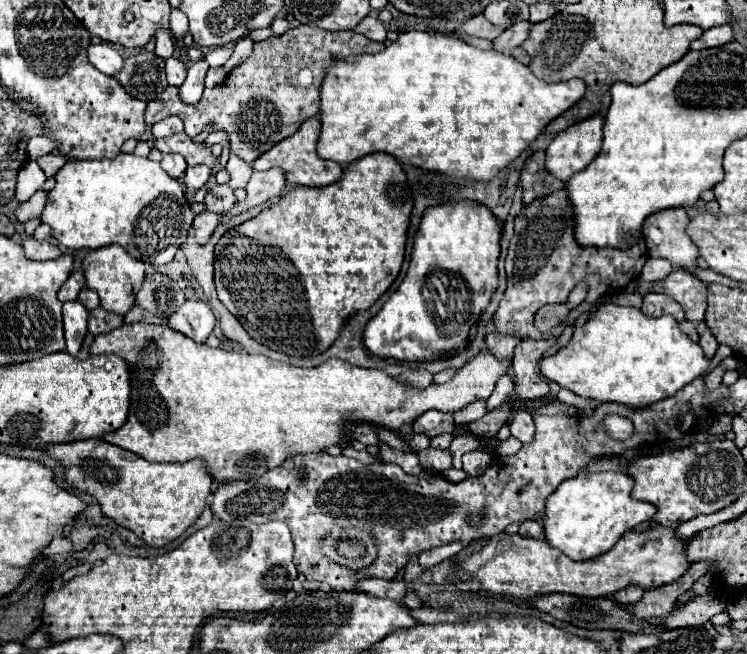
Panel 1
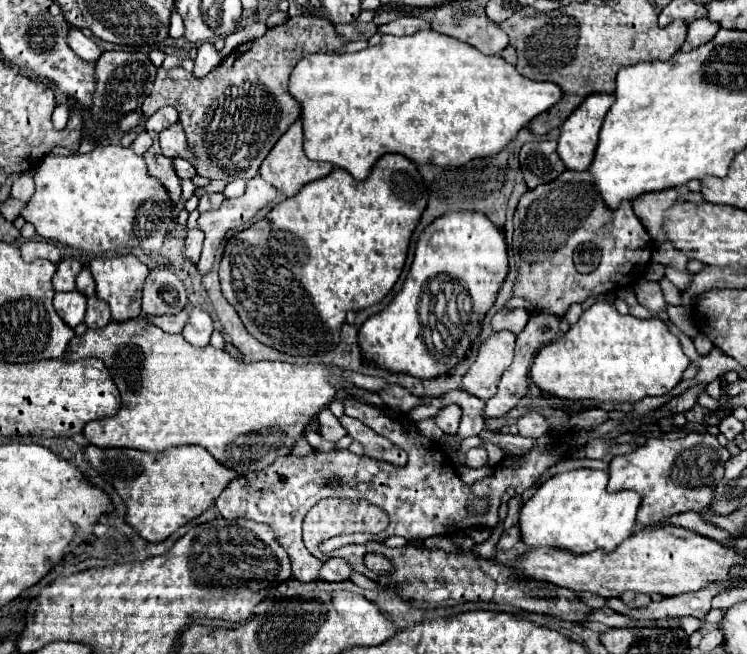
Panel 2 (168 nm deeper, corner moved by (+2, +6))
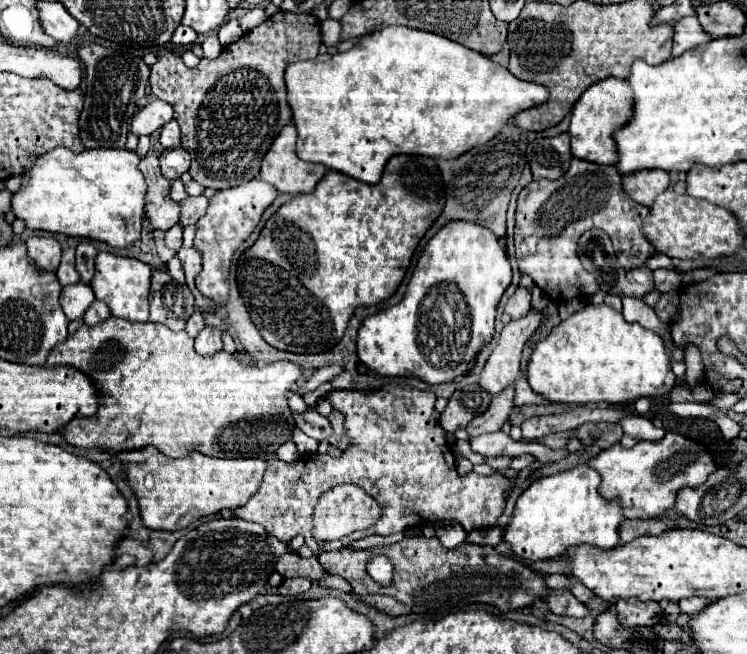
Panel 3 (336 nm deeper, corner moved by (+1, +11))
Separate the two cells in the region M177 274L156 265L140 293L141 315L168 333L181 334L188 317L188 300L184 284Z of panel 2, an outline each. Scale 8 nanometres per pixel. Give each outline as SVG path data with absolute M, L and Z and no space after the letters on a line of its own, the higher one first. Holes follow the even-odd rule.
M156 265L150 273L140 293L141 315L176 315L188 308L184 284L177 274L169 269Z
M186 308L176 315L143 315L142 318L148 319L152 324L158 326L158 328L162 328L162 330L168 333L181 334L183 324L187 321L188 313L188 308Z

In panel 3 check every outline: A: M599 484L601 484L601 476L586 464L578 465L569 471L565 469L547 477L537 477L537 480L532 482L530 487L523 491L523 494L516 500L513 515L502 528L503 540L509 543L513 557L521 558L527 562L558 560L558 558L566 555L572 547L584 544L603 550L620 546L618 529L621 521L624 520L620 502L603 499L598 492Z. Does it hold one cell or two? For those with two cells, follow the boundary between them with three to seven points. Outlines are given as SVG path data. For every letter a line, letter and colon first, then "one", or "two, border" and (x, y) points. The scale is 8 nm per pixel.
A: one

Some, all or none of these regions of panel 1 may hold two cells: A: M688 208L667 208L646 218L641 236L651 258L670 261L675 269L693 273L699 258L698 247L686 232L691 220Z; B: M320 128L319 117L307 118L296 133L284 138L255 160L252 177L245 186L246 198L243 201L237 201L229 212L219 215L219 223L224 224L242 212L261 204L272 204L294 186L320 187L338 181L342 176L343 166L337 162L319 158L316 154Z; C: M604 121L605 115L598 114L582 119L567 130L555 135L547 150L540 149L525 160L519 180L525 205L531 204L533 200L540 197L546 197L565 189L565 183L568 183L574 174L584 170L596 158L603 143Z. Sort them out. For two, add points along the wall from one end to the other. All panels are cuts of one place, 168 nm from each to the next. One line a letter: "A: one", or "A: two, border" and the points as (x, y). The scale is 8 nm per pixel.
A: one
B: two, border (253, 171), (266, 170), (276, 166), (285, 177), (284, 189), (286, 191)
C: two, border (545, 151), (544, 163), (546, 169), (564, 183)

